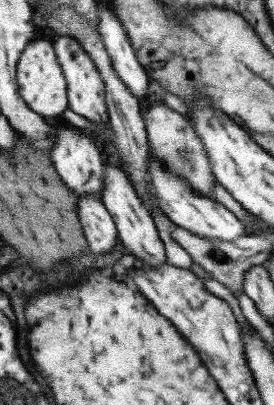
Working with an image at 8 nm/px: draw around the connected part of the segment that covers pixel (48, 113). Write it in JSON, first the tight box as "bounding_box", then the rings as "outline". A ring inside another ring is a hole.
{"bounding_box":[17,38,69,118],"outline":[[[40,38],[34,39],[21,54],[17,69],[17,81],[21,86],[21,96],[25,102],[41,116],[52,118],[61,116],[63,111],[69,108],[68,80],[61,62],[57,60],[55,43]]]}

